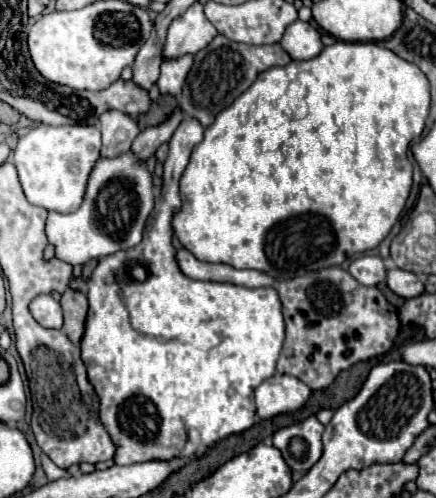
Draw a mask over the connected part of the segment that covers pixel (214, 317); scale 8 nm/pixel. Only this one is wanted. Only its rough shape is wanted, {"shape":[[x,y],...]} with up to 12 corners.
{"shape":[[169,140],[143,240],[87,280],[81,358],[115,464],[249,430],[275,288],[177,264]]}

